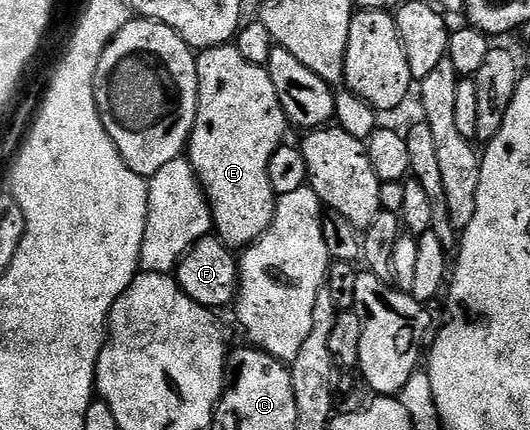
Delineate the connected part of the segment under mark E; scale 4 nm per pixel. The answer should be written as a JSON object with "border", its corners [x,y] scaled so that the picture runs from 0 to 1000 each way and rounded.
{"border":[[[447,107],[385,112],[370,137],[374,253],[355,370],[389,440],[411,556],[436,581],[462,581],[492,553],[517,505],[521,458],[506,423],[506,377],[542,323],[543,281],[500,156],[468,144]]]}

